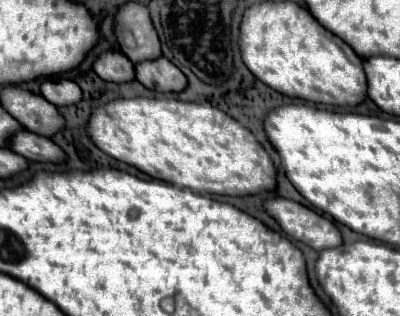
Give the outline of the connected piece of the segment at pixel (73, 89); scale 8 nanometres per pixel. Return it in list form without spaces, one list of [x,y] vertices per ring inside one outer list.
[[[61,79],[61,81],[45,81],[41,85],[41,95],[57,105],[57,107],[63,107],[63,105],[73,105],[73,103],[79,103],[81,101],[81,89],[77,83],[69,81],[69,79]]]

